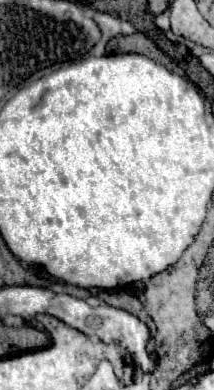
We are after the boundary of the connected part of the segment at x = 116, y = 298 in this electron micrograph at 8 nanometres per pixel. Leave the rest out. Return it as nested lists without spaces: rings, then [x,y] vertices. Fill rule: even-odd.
[[[99,290],[97,296],[115,308],[123,308],[127,312],[133,312],[139,320],[143,320],[151,328],[151,334],[155,334],[155,324],[149,318],[149,314],[145,312],[145,308],[137,296],[131,296],[127,292],[107,292],[107,290]]]

